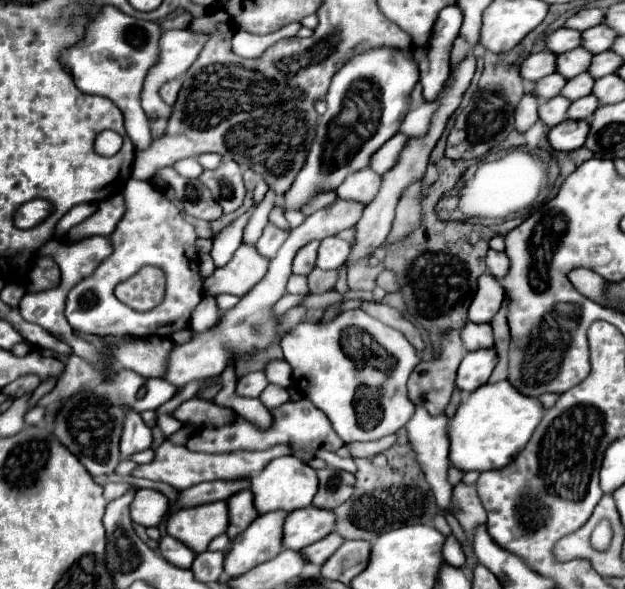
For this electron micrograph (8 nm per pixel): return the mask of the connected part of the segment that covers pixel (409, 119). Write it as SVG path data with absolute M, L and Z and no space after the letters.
M429 103L427 109L419 109L419 107L411 109L411 111L407 113L405 121L401 123L399 133L403 133L403 135L415 135L415 137L417 137L417 135L425 135L427 127L429 127L429 119L431 119L435 107L437 107L437 105L431 105L431 103Z

